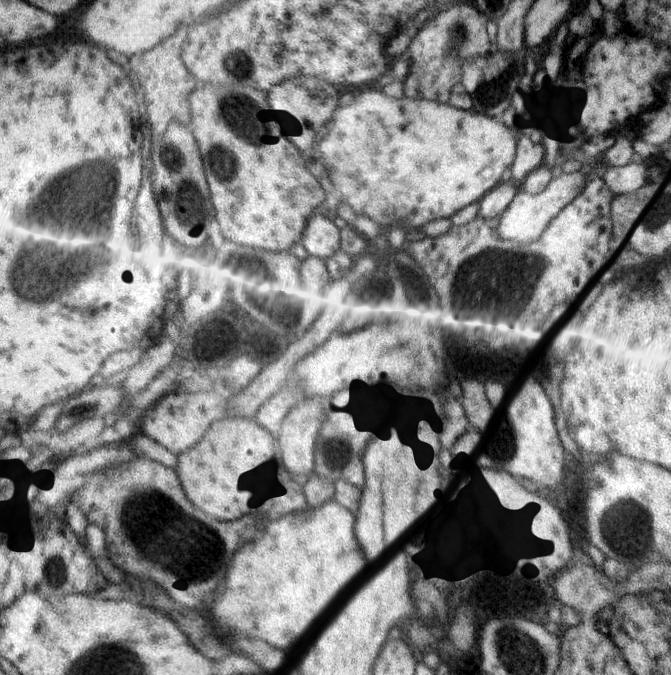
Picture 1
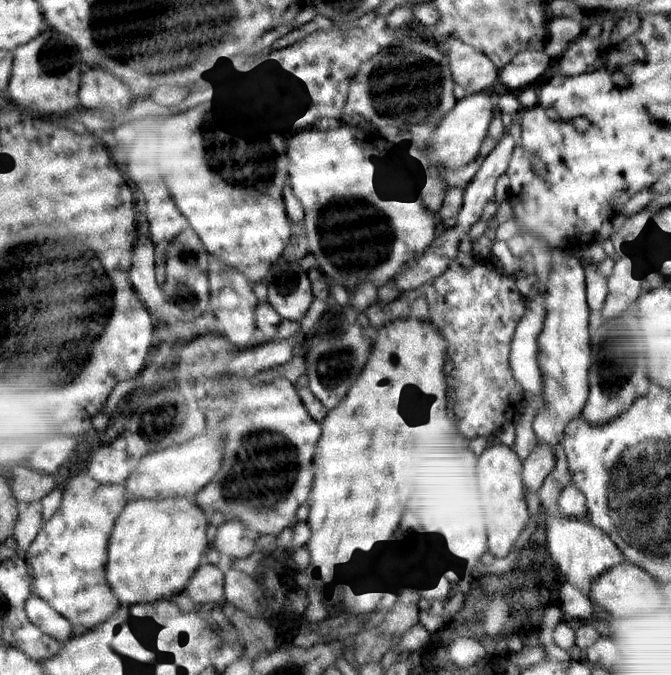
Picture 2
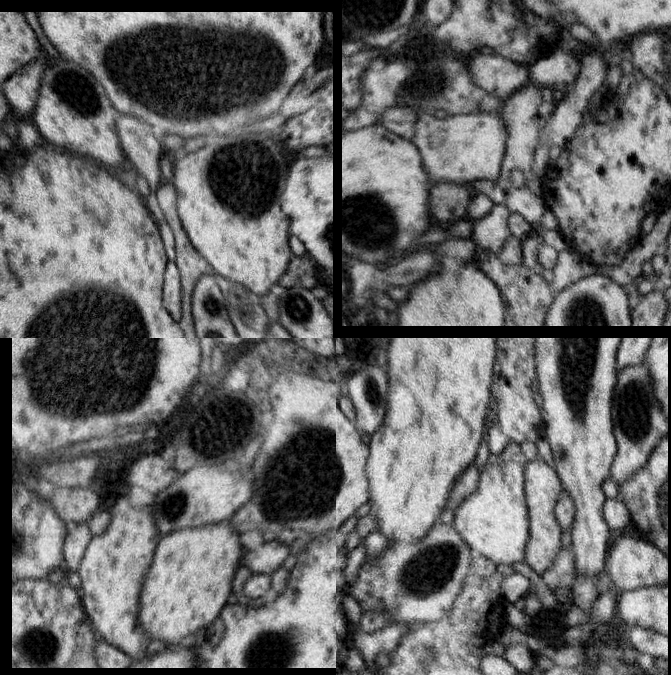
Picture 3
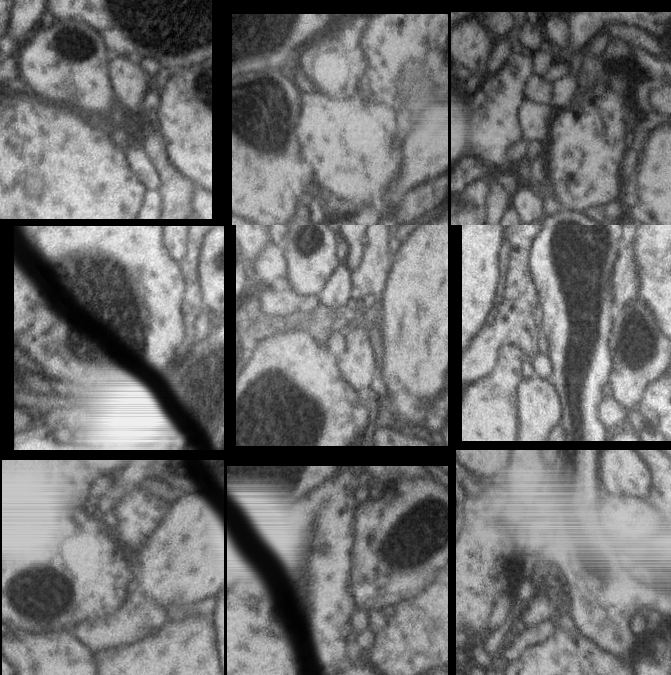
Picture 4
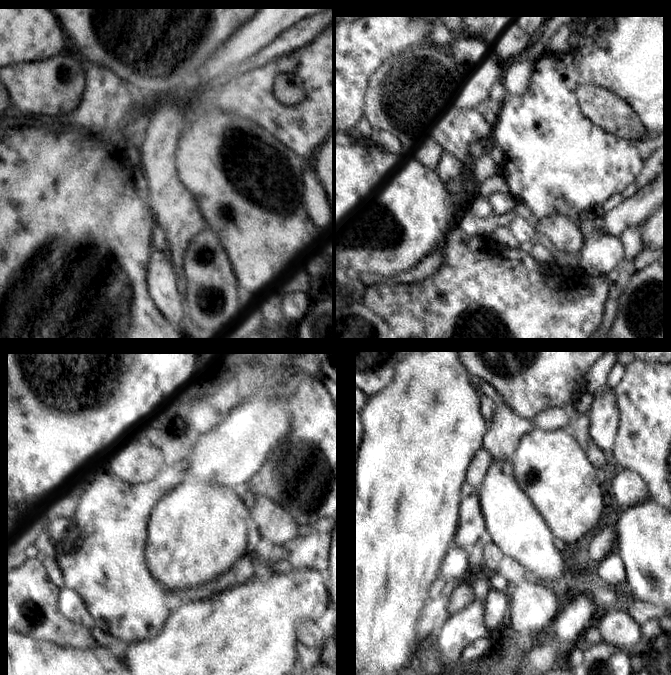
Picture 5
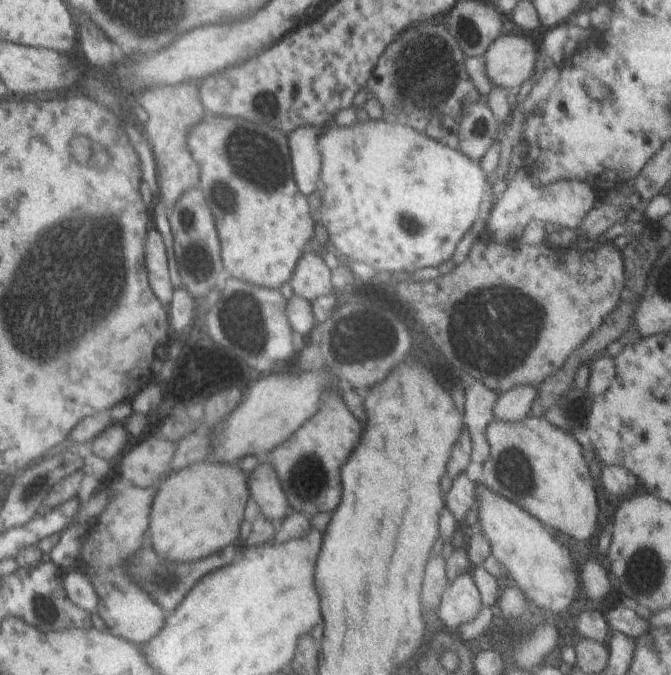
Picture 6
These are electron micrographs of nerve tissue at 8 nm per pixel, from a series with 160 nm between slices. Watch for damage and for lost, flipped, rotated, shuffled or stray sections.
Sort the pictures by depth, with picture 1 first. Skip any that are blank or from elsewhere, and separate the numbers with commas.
1, 6, 5, 2, 3, 4

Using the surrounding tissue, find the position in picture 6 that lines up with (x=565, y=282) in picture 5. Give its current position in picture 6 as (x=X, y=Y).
(x=579, y=271)

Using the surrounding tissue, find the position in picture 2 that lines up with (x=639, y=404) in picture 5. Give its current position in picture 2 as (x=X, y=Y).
(x=596, y=425)

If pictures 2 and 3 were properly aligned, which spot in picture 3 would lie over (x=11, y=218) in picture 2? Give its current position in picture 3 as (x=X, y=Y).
(x=61, y=258)

